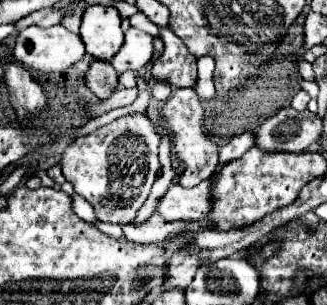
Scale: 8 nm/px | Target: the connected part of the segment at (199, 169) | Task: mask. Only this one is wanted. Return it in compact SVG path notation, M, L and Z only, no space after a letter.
M177 88L173 90L171 98L165 102L161 108L161 118L163 124L173 132L173 148L177 160L185 166L185 170L177 176L179 184L185 188L191 188L199 184L205 178L211 178L215 174L215 168L219 166L219 146L213 136L207 136L203 122L205 122L205 112L201 108L201 102L195 94L193 88Z

